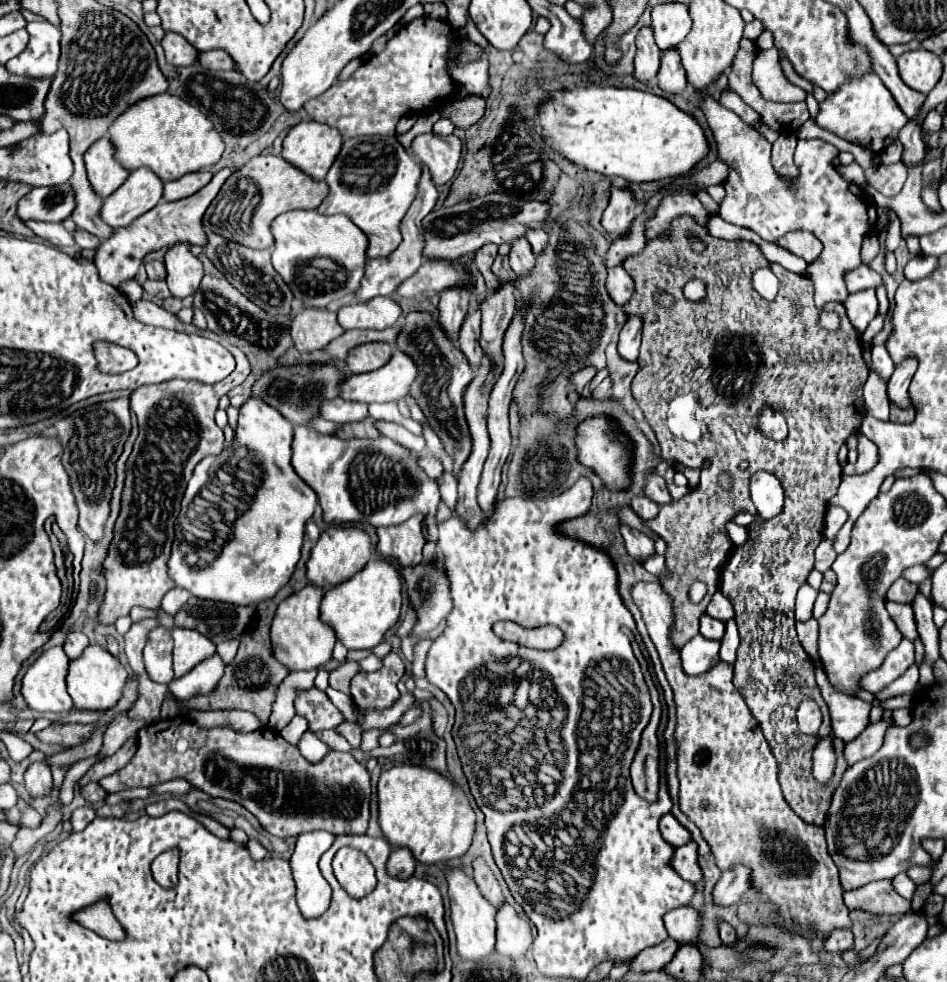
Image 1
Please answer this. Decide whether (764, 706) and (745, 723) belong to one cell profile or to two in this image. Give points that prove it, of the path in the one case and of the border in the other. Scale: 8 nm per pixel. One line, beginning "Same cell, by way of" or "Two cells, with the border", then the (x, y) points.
Two cells, with the border (732, 682), (739, 690), (745, 703), (749, 706), (751, 715), (755, 717), (756, 722), (759, 722), (760, 730), (763, 732), (773, 752)

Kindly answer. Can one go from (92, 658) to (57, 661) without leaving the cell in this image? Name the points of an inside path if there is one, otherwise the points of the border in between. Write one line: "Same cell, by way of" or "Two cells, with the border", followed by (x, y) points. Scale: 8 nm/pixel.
Two cells, with the border (70, 660), (68, 675), (66, 678), (66, 686), (67, 691), (69, 692), (71, 699), (73, 700), (74, 708)

